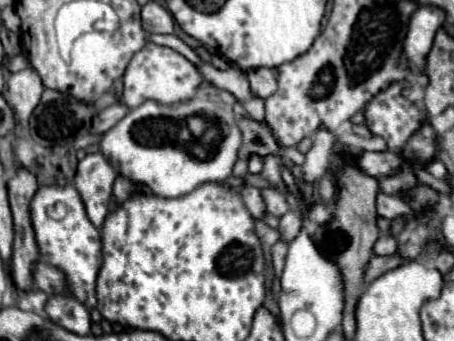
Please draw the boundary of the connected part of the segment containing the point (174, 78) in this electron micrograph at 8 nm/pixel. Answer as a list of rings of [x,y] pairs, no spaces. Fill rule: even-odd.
[[[147,41],[147,45],[133,55],[131,63],[125,69],[123,99],[129,107],[137,107],[147,99],[153,99],[159,103],[175,103],[175,101],[193,97],[197,93],[197,85],[201,81],[203,81],[203,77],[199,75],[197,67],[193,63],[189,63],[181,53]]]

